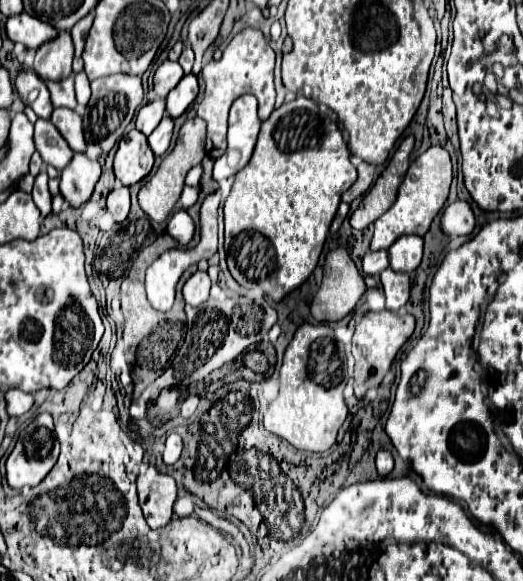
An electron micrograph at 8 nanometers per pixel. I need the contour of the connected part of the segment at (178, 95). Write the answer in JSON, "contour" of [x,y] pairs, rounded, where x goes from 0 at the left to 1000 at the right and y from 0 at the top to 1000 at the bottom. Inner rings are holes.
{"contour":[[[352,129],[348,143],[340,143],[340,150],[333,157],[325,157],[321,170],[317,170],[317,191],[325,194],[325,201],[344,201],[363,177],[375,170],[379,164],[379,136],[375,129]]]}

